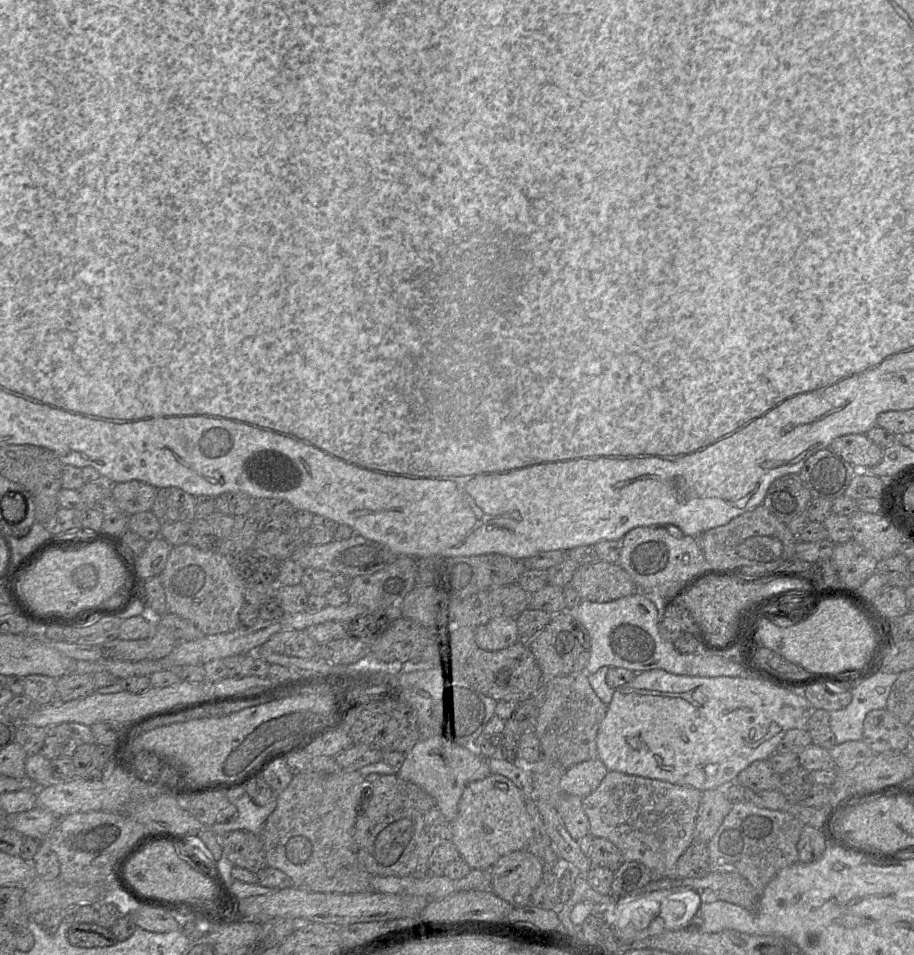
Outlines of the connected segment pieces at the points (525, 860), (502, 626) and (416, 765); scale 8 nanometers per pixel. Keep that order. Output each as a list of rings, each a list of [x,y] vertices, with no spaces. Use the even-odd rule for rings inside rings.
[[[526,849],[509,853],[490,868],[490,890],[513,907],[528,905],[545,870],[544,863]]]
[[[497,617],[475,629],[477,647],[487,651],[508,648],[520,641],[516,618]]]
[[[432,736],[424,741],[417,741],[405,753],[398,777],[421,787],[434,798],[444,817],[451,823],[458,815],[458,805],[465,787],[490,774],[487,758],[481,756],[472,746],[456,745]]]

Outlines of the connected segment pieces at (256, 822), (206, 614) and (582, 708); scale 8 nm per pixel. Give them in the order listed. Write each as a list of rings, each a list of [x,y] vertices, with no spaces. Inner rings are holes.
[[[244,793],[233,804],[238,810],[238,818],[232,823],[216,822],[210,827],[218,837],[236,830],[248,830],[260,835],[265,821],[276,808],[277,801],[273,799],[264,806],[258,806]]]
[[[189,543],[174,546],[159,577],[165,591],[167,612],[191,621],[204,635],[225,633],[238,627],[238,615],[243,607],[246,583],[235,574],[229,557],[201,550]]]
[[[586,672],[546,678],[547,699],[540,709],[534,732],[541,746],[541,757],[568,769],[580,762],[598,759],[596,738],[607,712],[593,691]]]

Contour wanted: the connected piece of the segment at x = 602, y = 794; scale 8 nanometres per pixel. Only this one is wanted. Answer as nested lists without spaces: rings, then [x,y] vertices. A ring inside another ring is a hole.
[[[608,771],[597,789],[582,799],[582,806],[589,819],[589,833],[593,837],[611,841],[620,850],[625,861],[637,861],[645,865],[653,880],[659,876],[673,875],[678,859],[693,842],[701,798],[702,792],[694,788]]]

